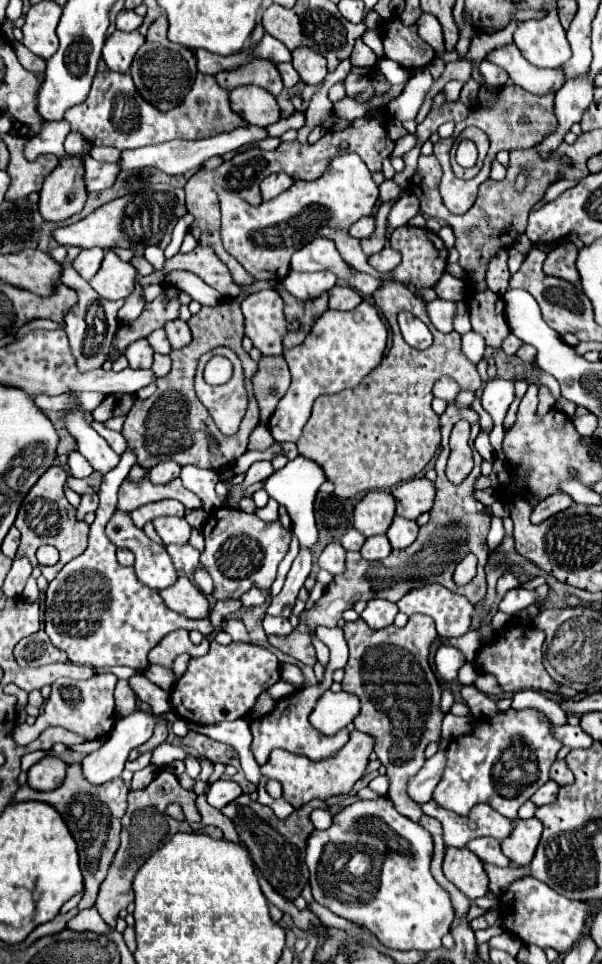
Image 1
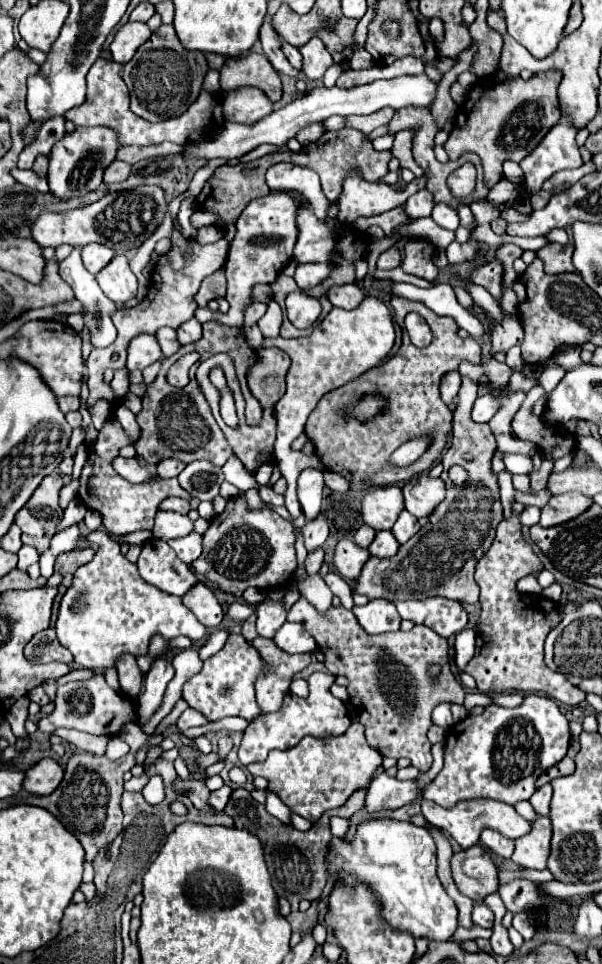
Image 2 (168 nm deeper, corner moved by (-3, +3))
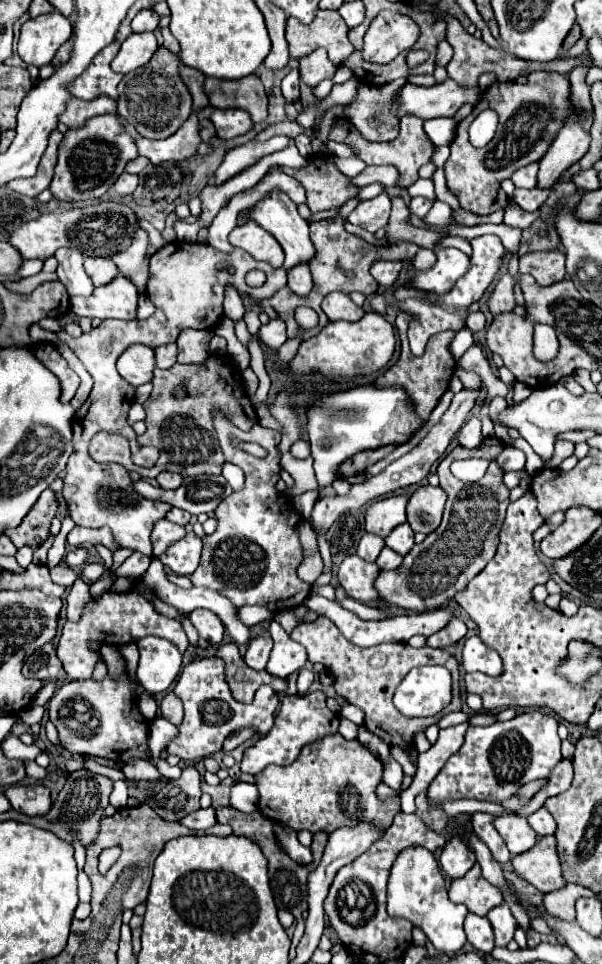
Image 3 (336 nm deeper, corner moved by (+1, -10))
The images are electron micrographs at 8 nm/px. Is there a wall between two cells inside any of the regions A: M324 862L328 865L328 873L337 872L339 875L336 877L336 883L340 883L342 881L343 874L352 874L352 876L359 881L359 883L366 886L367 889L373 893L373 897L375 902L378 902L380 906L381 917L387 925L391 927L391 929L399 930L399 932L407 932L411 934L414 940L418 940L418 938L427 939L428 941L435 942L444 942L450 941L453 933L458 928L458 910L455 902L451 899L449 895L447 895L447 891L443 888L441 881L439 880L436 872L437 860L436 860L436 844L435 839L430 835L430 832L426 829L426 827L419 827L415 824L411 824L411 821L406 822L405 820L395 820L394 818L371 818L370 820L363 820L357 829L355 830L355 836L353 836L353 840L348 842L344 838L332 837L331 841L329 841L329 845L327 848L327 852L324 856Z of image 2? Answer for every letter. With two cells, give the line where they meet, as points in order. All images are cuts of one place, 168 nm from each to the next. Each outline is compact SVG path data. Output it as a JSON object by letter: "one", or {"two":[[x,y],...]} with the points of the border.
{"A":"one"}

